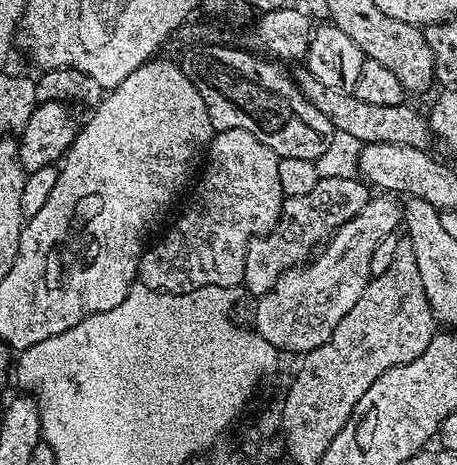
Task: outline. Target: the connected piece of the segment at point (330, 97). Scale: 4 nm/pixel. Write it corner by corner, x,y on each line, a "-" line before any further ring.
305,68
293,71
292,77
300,92
309,102
316,104
324,116
334,125
335,131
343,130
354,136
363,144
367,142
379,142
380,144
408,144
412,148
426,150
429,142
432,142
430,124
425,113
413,110
409,104
401,106
385,106
384,104
364,104
352,92
337,90
336,88
324,88
316,76

